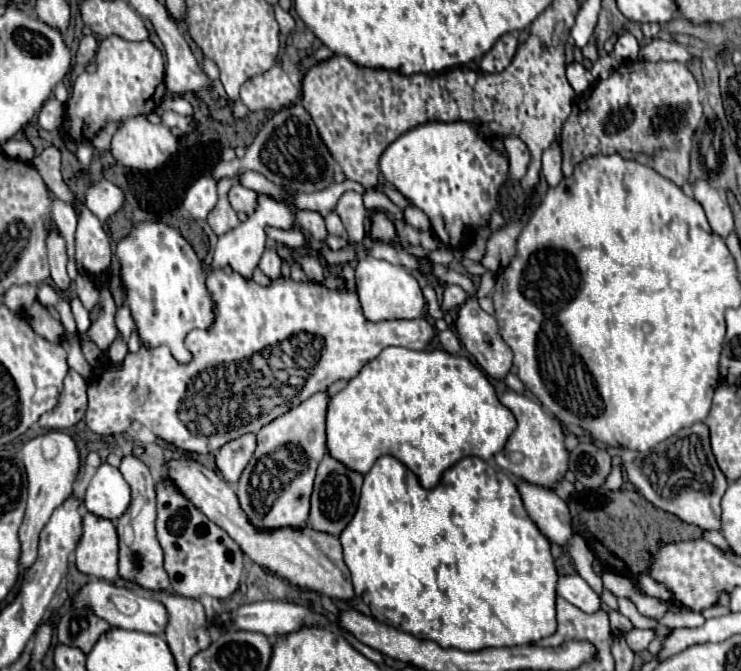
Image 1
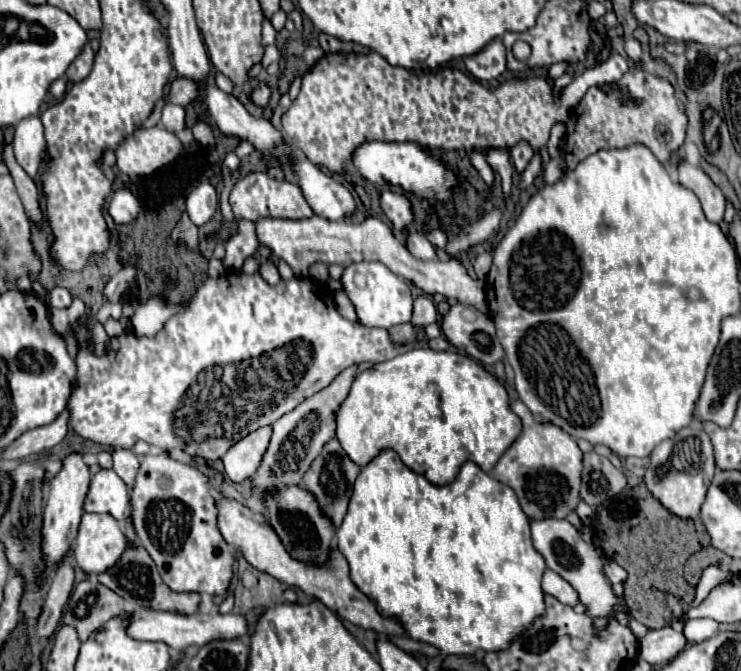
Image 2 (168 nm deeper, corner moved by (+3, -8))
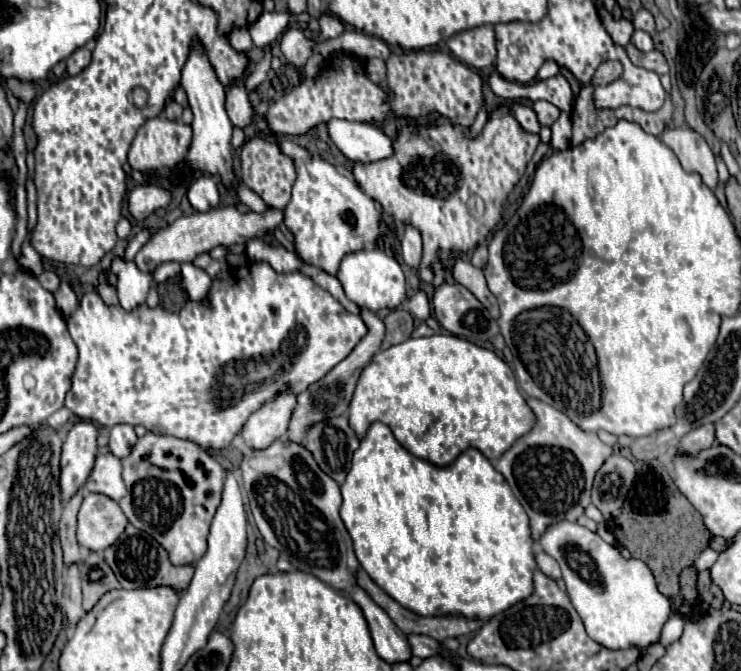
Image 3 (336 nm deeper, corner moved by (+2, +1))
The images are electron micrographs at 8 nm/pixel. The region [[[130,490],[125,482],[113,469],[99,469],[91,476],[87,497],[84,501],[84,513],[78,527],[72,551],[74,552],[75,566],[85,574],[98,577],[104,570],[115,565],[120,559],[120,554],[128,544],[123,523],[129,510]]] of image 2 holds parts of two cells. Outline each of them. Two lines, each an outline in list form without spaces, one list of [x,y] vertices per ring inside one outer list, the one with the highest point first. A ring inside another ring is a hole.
[[[99,469],[91,476],[84,512],[109,513],[124,522],[129,510],[130,490],[113,469]]]
[[[84,512],[72,545],[75,566],[98,577],[115,565],[127,544],[122,521],[109,513]]]

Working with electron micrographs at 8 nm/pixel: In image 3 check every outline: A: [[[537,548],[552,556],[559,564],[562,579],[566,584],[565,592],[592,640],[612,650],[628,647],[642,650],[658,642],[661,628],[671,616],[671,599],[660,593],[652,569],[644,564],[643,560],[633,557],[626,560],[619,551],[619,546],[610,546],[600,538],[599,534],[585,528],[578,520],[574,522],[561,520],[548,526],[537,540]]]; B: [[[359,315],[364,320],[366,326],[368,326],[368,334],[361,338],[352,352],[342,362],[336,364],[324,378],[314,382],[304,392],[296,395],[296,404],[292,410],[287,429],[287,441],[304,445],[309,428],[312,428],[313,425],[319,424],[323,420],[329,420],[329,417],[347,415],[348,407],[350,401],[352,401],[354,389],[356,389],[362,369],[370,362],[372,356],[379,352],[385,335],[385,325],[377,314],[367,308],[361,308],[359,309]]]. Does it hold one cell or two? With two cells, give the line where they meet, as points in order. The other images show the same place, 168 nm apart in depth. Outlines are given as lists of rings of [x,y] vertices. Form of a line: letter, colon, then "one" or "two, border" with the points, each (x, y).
A: one
B: one

